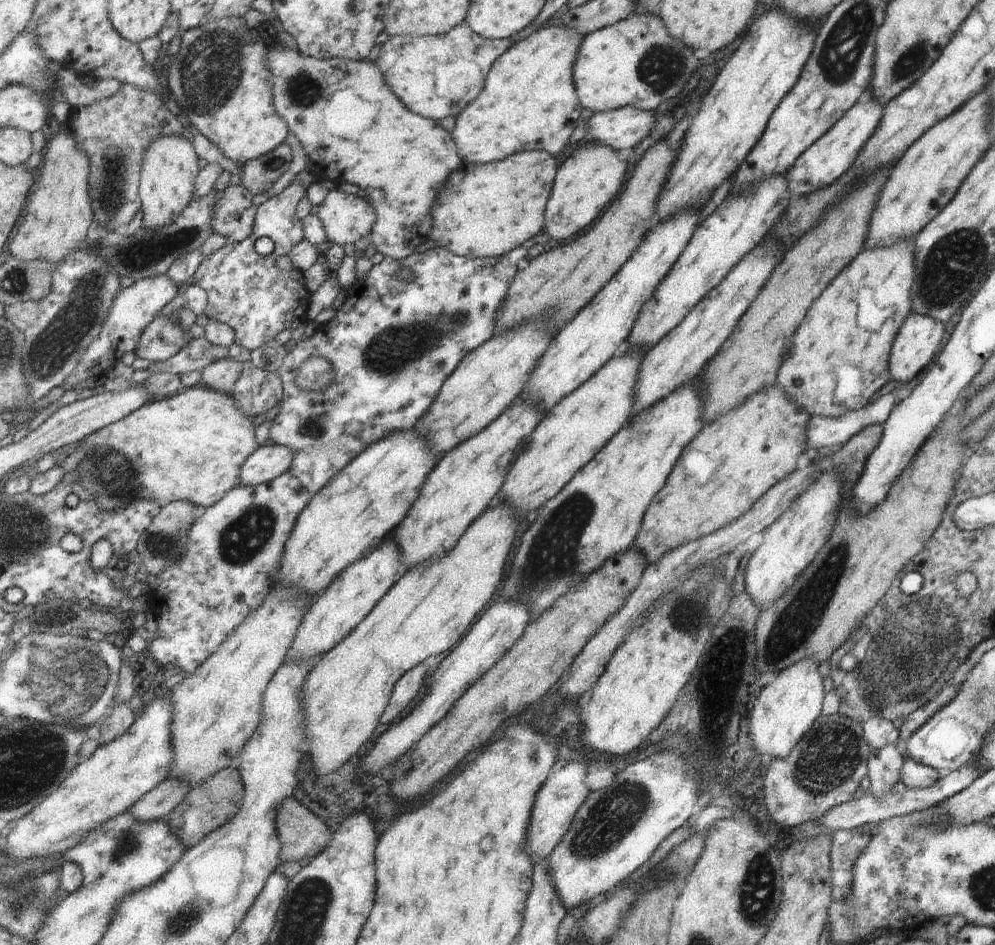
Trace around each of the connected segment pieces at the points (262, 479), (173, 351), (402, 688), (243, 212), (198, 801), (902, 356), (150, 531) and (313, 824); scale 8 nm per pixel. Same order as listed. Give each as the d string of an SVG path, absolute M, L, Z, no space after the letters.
M279 444L261 445L241 468L241 485L259 486L291 470L293 450Z
M175 313L158 315L144 330L135 355L153 363L165 362L177 356L193 340L188 334L189 328L183 328Z
M421 663L404 674L404 677L396 684L388 709L381 717L381 723L393 725L401 716L407 715L407 710L411 708L413 700L419 698L421 694L427 672L429 668Z
M227 185L227 187L218 194L218 199L213 204L213 226L215 234L225 238L227 243L243 242L255 232L254 224L256 219L256 207L253 204L253 193L245 188L245 185Z
M237 765L211 776L203 786L194 787L185 800L168 816L167 824L173 826L173 834L181 839L186 849L197 846L209 834L231 822L244 805L246 786Z
M911 312L904 318L903 324L899 327L890 346L887 368L891 379L901 382L901 384L909 382L917 372L923 370L931 362L931 358L939 350L943 325L940 322L935 322L933 318Z
M187 500L163 503L161 512L155 517L152 525L145 530L138 542L138 551L144 562L144 570L159 576L167 568L173 568L185 556L187 542L189 542L189 530L193 528L193 522L201 511L202 509L198 508L197 504Z
M293 796L277 810L277 834L281 839L281 863L315 858L331 842L329 826L311 814Z

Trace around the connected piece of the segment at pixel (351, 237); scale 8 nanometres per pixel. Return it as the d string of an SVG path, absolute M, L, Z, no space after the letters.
M333 188L316 214L325 226L329 242L354 244L371 234L378 221L376 209L364 197L357 197Z

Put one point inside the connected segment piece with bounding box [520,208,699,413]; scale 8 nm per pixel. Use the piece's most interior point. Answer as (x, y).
(599, 332)

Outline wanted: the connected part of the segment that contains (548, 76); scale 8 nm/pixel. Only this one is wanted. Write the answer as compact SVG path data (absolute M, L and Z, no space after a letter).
M561 23L541 28L503 54L489 71L481 96L456 116L452 136L463 159L481 165L499 162L523 151L547 151L555 156L561 154L568 146L583 112L573 80L573 66L583 42L585 34L579 34L575 28Z

